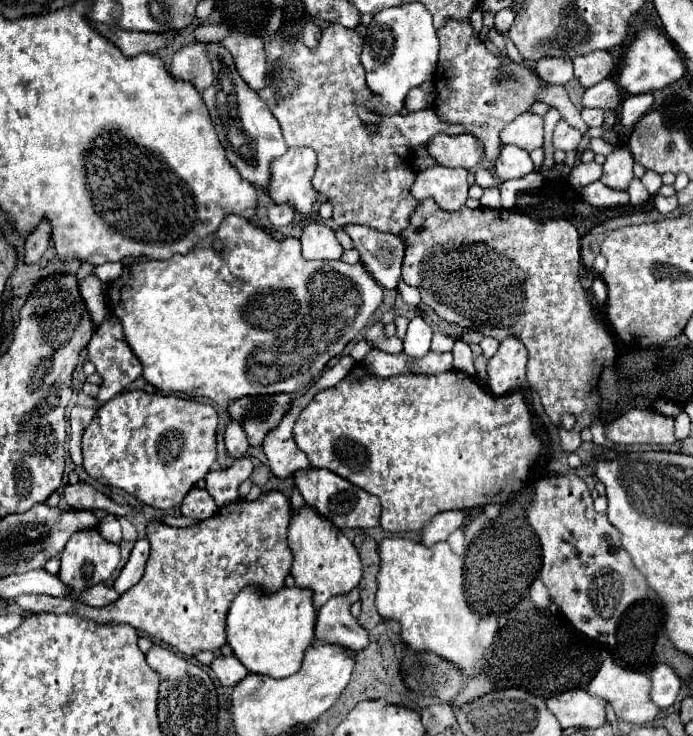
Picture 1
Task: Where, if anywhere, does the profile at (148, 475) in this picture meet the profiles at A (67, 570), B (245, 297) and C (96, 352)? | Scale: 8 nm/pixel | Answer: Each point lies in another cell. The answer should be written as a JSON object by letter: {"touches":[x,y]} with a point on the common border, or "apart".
{"A":"apart","B":{"touches":[166,392]},"C":{"touches":[111,398]}}

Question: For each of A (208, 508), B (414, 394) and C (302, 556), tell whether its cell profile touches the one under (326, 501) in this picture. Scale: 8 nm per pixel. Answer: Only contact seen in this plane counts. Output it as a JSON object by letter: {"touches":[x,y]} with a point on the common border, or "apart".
{"A":"apart","B":{"touches":[356,486]},"C":{"touches":[323,517]}}

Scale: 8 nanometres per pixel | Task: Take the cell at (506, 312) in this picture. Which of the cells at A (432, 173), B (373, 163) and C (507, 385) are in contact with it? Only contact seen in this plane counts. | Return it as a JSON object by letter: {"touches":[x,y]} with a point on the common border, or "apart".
{"A":{"touches":[439,206]},"B":{"touches":[409,218]},"C":{"touches":[526,352]}}

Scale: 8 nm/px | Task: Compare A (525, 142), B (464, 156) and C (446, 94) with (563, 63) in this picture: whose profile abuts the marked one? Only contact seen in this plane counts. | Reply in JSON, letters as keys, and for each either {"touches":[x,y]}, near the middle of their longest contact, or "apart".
{"A":"apart","B":"apart","C":{"touches":[538,76]}}

